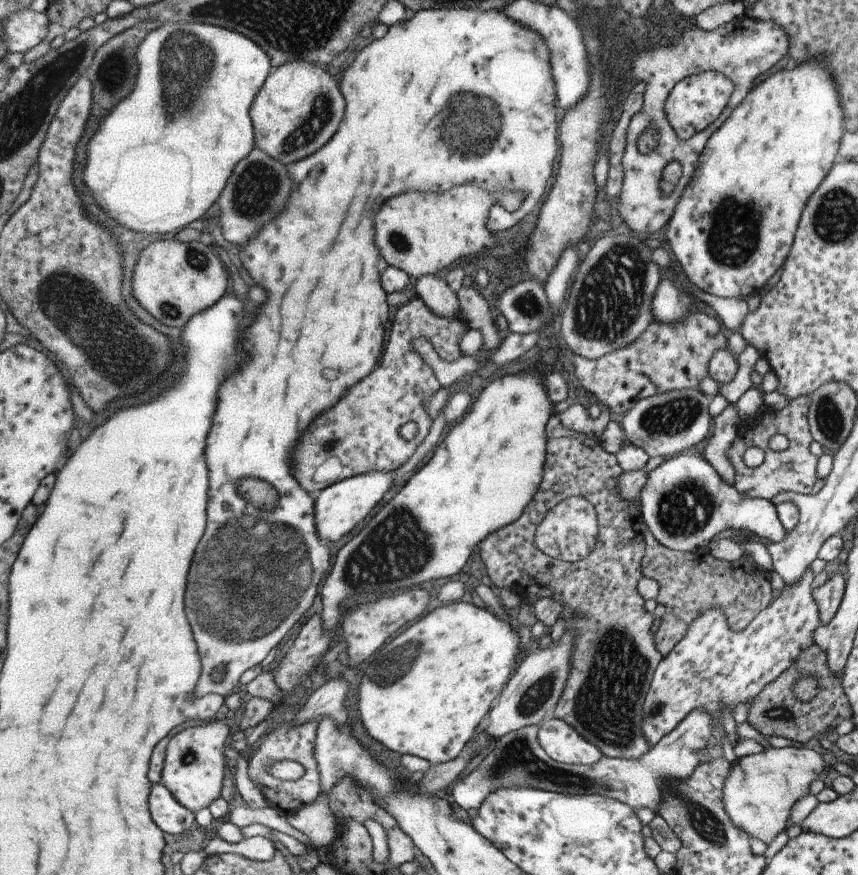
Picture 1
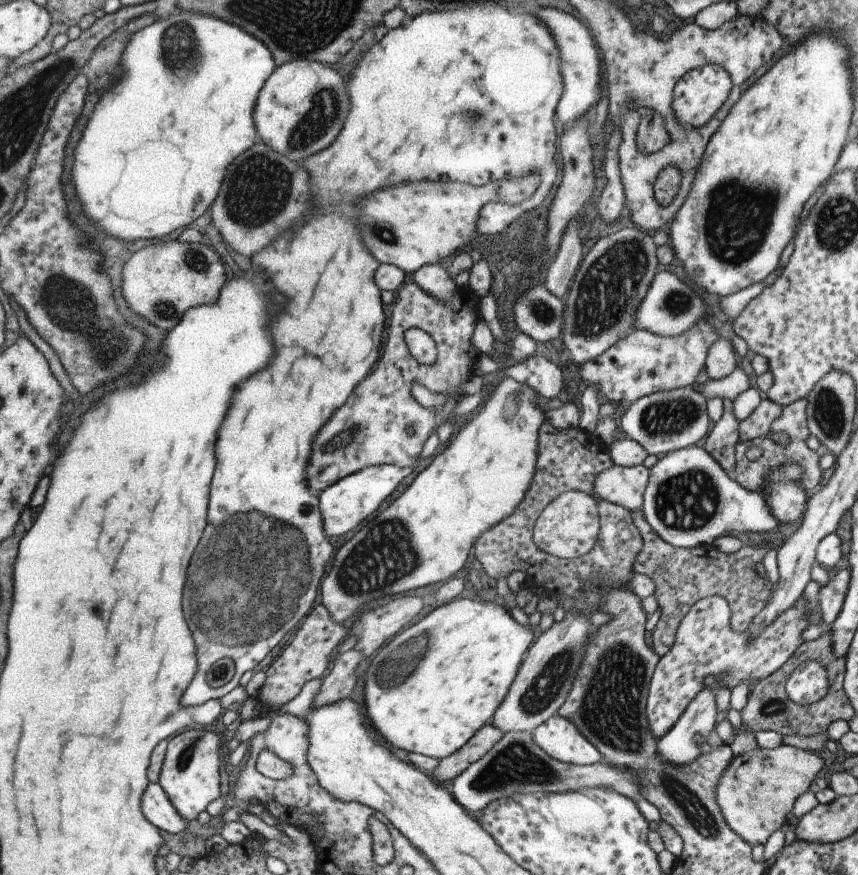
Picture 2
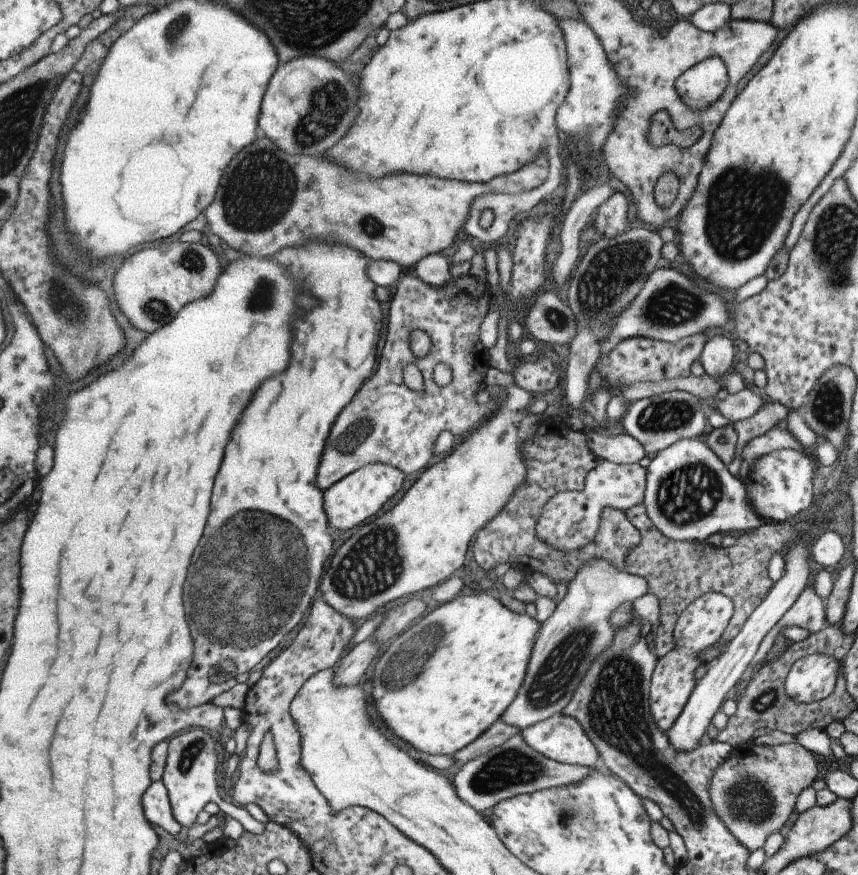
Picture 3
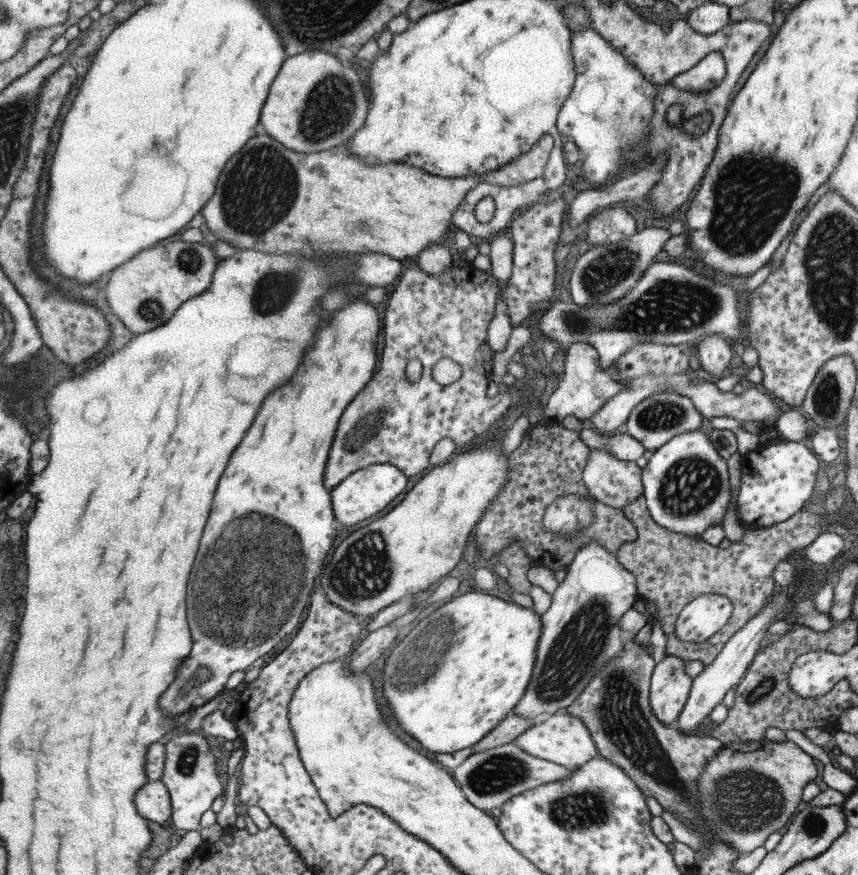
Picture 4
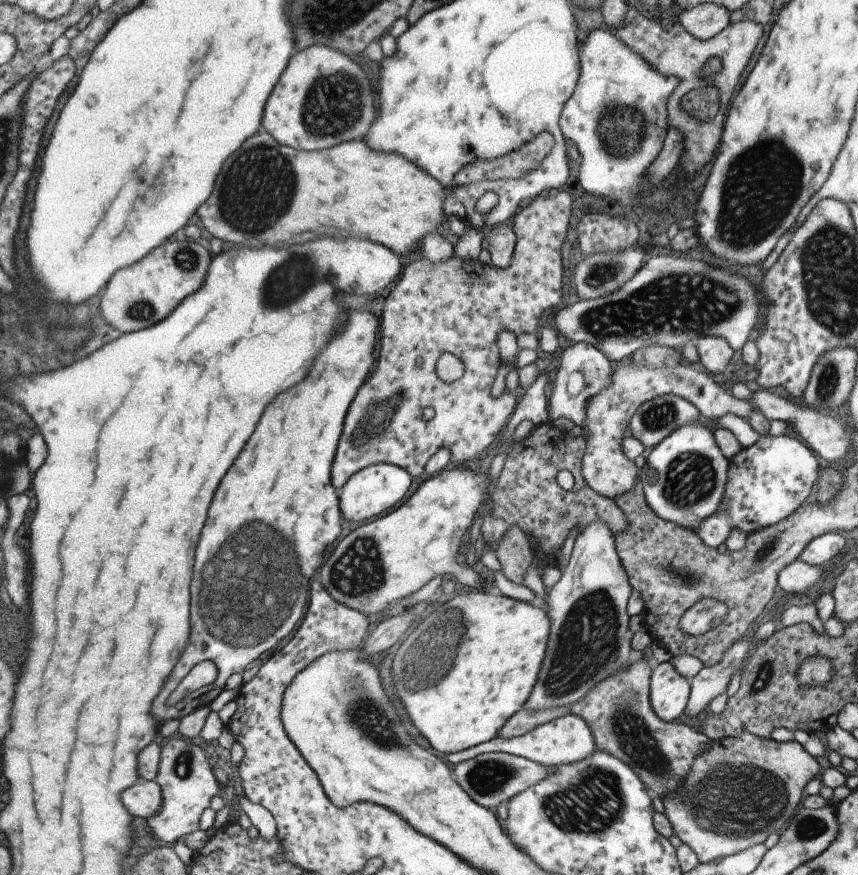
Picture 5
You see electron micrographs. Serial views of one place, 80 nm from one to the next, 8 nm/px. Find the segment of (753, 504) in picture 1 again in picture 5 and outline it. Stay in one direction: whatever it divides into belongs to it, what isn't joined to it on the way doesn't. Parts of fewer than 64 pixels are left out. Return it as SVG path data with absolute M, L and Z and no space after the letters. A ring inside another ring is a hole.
M701 419L675 429L656 444L638 470L638 478L646 503L655 516L695 532L702 520L718 509L729 463Z

